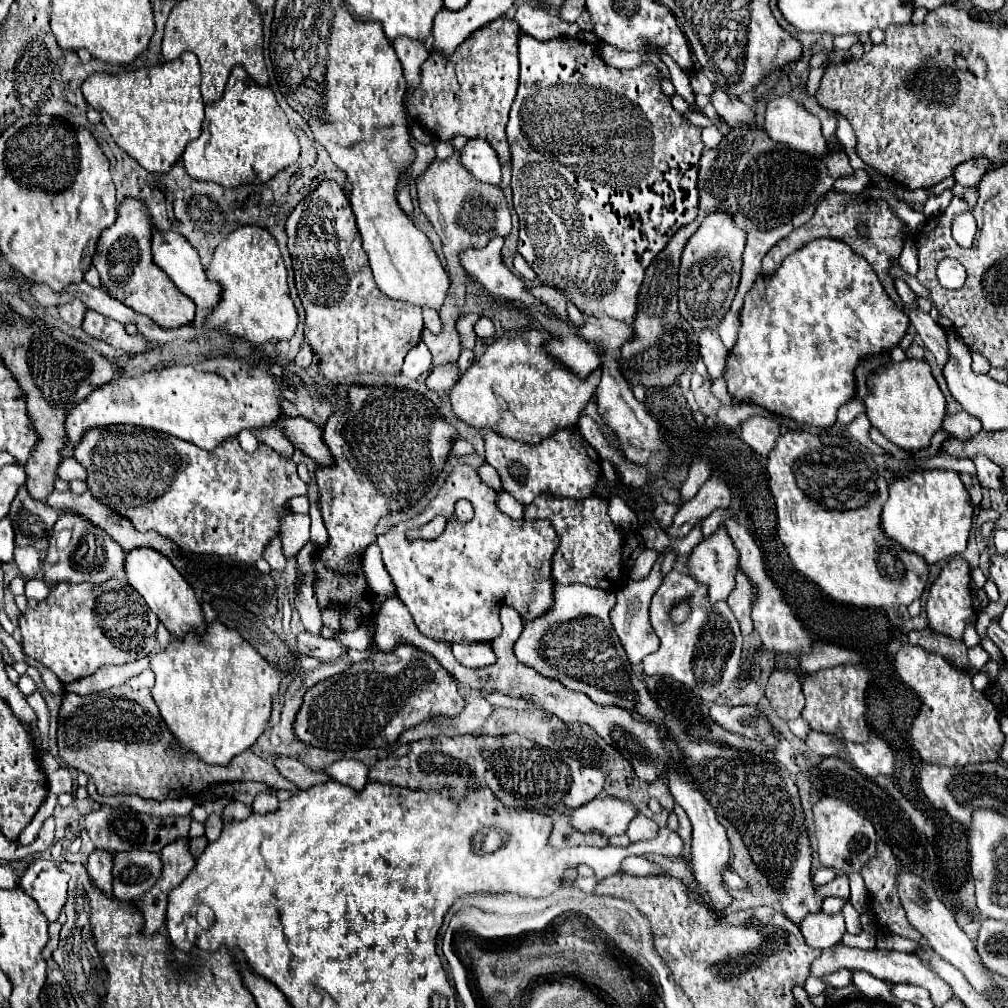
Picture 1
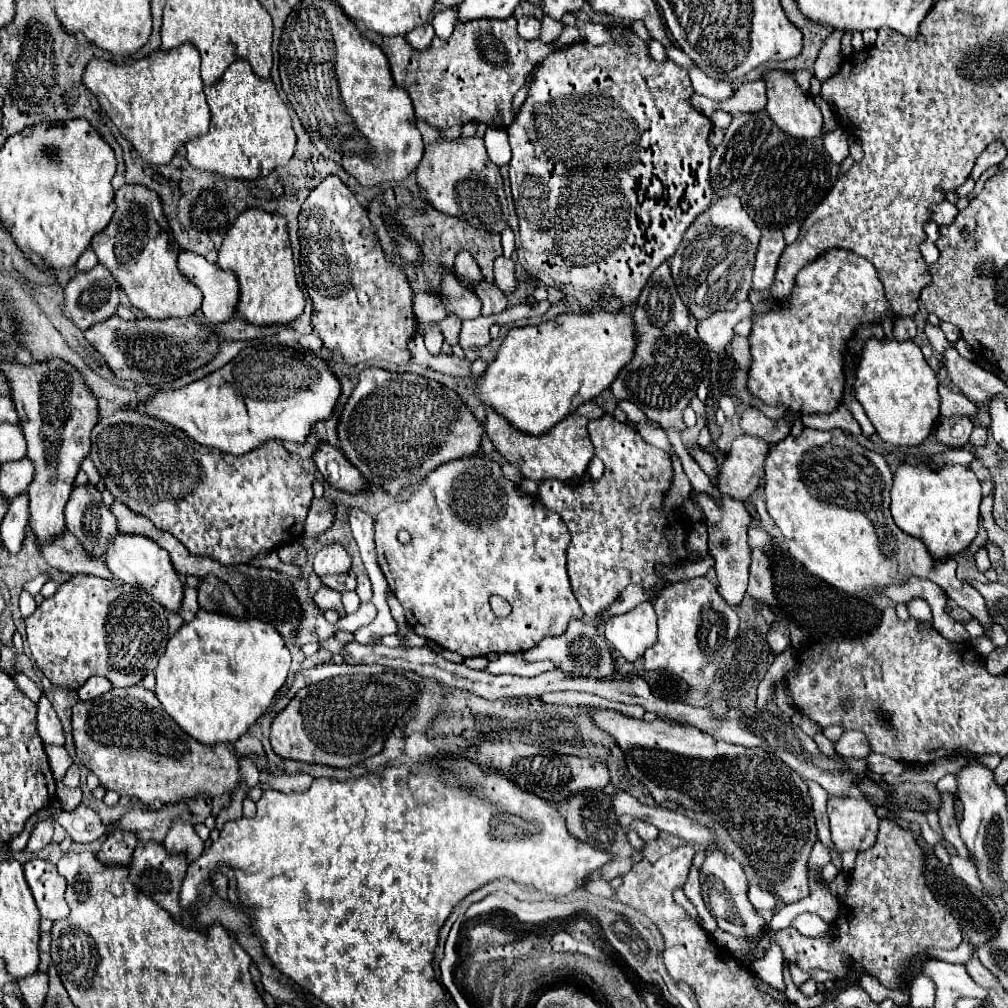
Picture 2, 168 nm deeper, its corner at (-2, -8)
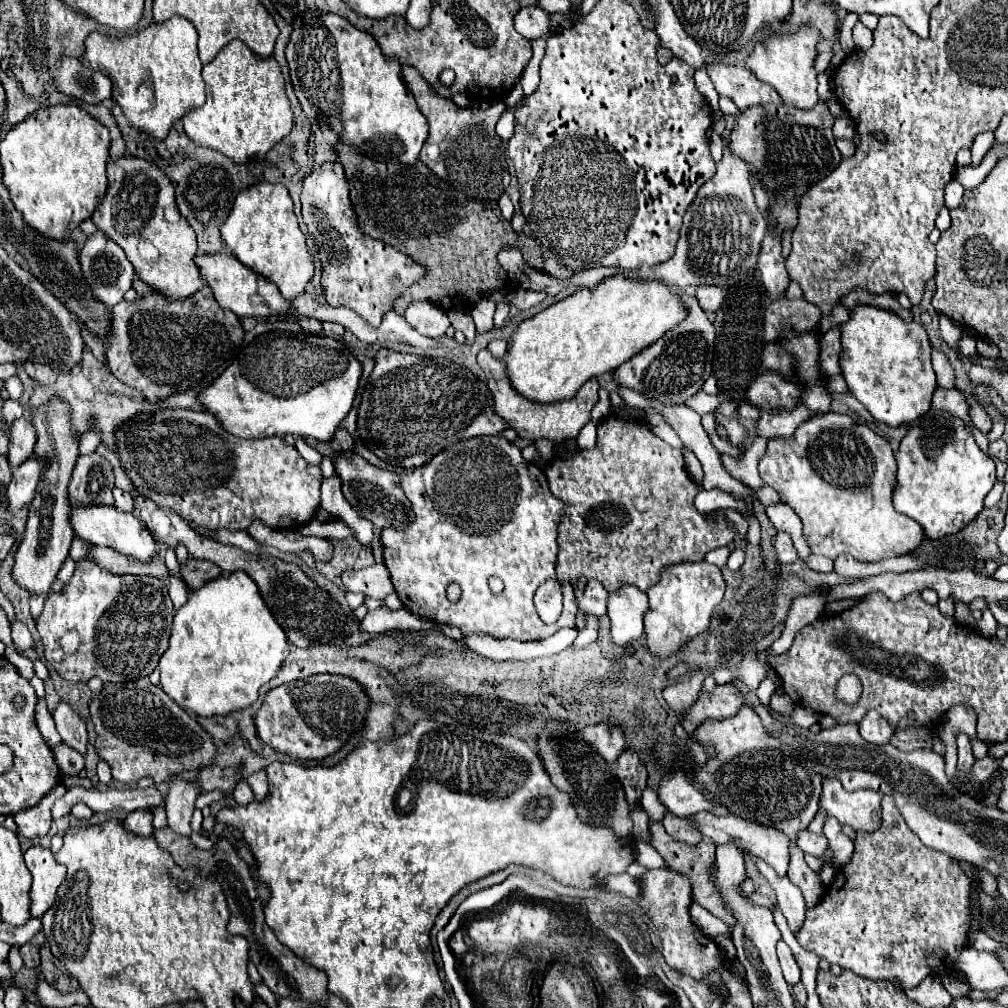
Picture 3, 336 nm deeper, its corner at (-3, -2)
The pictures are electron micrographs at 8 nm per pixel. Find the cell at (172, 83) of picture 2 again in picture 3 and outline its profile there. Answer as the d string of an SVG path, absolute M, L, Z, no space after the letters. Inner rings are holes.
M172 16L166 24L150 24L148 28L140 30L134 36L124 36L124 38L114 38L114 36L104 36L100 32L92 32L86 38L86 60L90 66L98 72L108 74L108 78L114 84L114 100L122 106L124 116L132 122L132 126L148 132L154 138L166 138L170 126L174 120L182 118L190 108L202 106L206 100L204 92L204 80L202 80L202 62L198 58L198 34L196 28L182 16Z

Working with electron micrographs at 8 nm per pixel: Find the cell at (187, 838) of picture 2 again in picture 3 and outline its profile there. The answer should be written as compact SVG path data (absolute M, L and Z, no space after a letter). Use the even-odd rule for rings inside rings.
M174 778L170 782L168 794L166 794L166 814L168 814L168 826L182 834L190 836L190 818L194 812L194 800L200 794L200 786L194 784L192 780L184 778Z

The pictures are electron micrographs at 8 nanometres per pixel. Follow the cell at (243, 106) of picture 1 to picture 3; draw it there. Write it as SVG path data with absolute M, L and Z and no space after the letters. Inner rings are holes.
M232 40L218 52L218 56L212 62L208 62L202 68L202 78L208 88L208 98L206 98L204 106L200 106L196 110L188 110L188 114L184 114L184 118L182 118L188 138L194 140L196 144L220 150L234 162L244 164L252 156L264 158L266 152L292 130L290 100L284 92L284 78L282 78L280 66L272 56L260 58L244 42Z

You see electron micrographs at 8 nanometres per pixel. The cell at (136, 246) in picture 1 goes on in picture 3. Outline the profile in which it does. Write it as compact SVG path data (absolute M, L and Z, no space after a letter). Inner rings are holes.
M134 156L112 160L106 166L106 174L108 174L108 190L100 206L96 206L96 212L92 214L92 222L100 230L104 230L126 252L128 260L134 264L136 274L154 290L158 290L162 296L182 300L198 292L204 286L204 280L200 276L198 266L194 264L196 234L192 226L188 226L188 220L180 214L174 198L174 186L166 178L166 174L158 166L152 166L152 162Z

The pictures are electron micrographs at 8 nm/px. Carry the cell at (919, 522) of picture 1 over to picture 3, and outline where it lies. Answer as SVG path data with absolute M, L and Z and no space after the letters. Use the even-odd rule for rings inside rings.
M934 408L908 426L896 460L898 486L892 496L894 508L916 520L924 528L926 536L934 540L944 534L960 532L968 522L972 522L984 508L984 498L996 482L994 460L978 448L970 424Z

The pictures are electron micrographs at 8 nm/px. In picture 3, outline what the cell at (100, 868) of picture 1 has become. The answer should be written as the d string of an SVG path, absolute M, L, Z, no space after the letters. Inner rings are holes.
M142 808L142 810L134 810L128 814L128 818L124 820L124 826L128 830L132 830L134 834L140 834L140 836L150 836L154 826L152 826L152 808Z

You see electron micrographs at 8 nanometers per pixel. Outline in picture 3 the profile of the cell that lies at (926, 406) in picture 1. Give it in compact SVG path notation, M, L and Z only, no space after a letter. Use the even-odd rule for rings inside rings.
M856 304L848 322L840 324L840 370L850 388L874 420L888 426L910 424L928 412L936 388L930 362L928 334L922 324L902 320L896 312L872 304Z

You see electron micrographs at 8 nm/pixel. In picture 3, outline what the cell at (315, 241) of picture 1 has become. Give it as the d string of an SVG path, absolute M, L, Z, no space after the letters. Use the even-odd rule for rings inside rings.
M324 162L304 178L302 216L308 232L314 236L316 254L320 256L326 302L330 306L348 306L372 326L378 326L382 316L392 310L394 300L412 286L412 282L418 282L426 274L424 266L408 254L358 230L348 196L348 182L340 162Z

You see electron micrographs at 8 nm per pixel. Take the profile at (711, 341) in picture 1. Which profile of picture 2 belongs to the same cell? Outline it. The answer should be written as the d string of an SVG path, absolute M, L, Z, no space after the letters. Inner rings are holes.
M749 300L739 302L733 312L715 312L697 324L699 338L707 344L711 352L715 352L717 358L723 358L725 348L733 340L733 326L739 320L751 316L751 312L753 312L753 304Z

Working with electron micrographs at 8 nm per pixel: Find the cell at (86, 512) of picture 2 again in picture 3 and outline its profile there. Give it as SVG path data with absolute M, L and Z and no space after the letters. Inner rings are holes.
M98 452L88 456L78 456L72 478L70 478L70 498L82 504L114 504L112 498L114 472L106 458Z

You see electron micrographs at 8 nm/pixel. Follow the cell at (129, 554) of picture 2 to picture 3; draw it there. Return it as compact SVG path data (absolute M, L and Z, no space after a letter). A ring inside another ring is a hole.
M70 504L70 526L72 530L90 540L96 546L112 546L126 556L134 556L138 560L150 560L156 554L156 542L150 536L148 528L140 522L140 518L132 512L120 512L116 506L100 506L100 504Z

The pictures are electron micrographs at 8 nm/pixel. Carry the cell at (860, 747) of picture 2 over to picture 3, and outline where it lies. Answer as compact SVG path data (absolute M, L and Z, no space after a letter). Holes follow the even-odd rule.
M870 710L860 722L860 736L872 744L888 744L894 734L894 726L888 720L880 718L876 710Z

